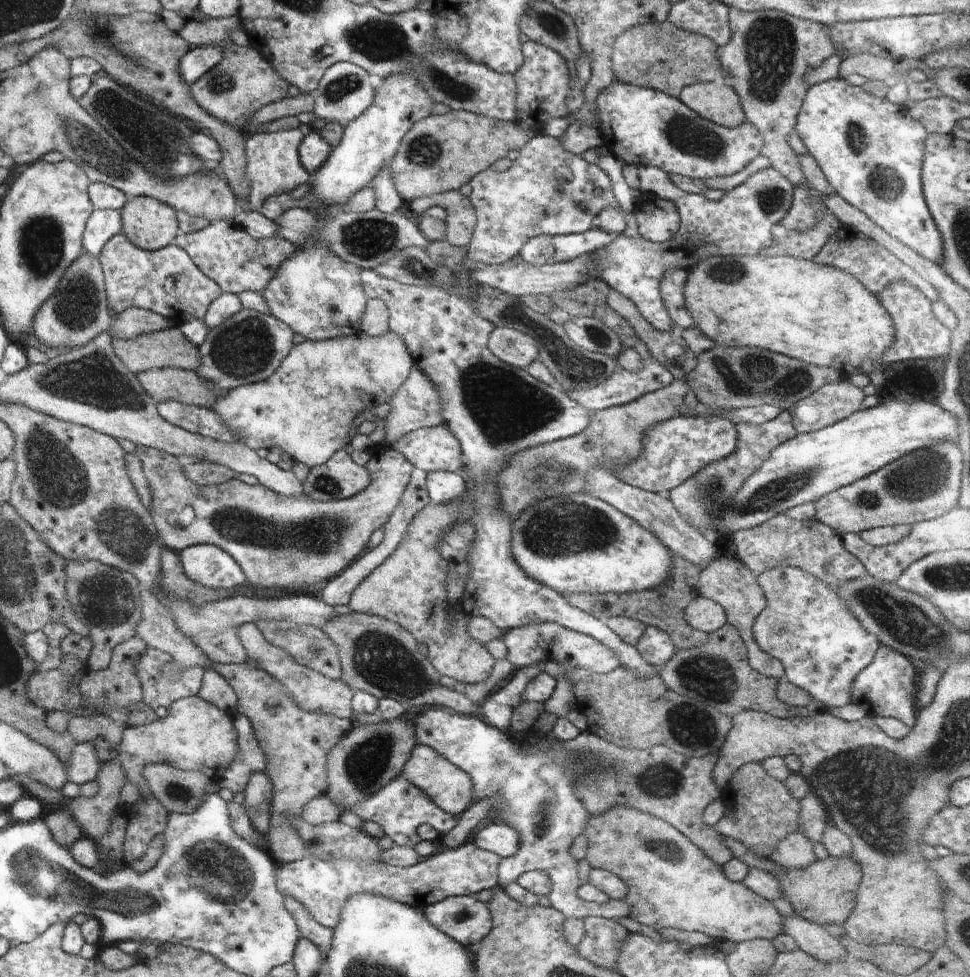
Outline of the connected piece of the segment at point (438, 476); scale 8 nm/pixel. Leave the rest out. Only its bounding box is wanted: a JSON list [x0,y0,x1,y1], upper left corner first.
[426,472,466,504]

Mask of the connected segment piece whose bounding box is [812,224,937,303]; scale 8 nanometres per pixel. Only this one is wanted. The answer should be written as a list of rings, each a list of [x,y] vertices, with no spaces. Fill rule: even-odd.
[[[846,224],[841,225],[839,232],[832,234],[826,241],[826,244],[822,246],[822,250],[812,258],[812,262],[830,265],[847,272],[850,276],[854,276],[860,284],[864,284],[866,290],[875,295],[884,292],[894,282],[906,282],[906,284],[914,286],[916,290],[920,290],[928,298],[930,303],[936,301],[936,289],[923,278],[920,278],[910,266],[906,266],[902,260],[898,260],[892,252],[880,246],[872,238],[868,238],[862,233],[858,234],[854,229],[846,226]]]

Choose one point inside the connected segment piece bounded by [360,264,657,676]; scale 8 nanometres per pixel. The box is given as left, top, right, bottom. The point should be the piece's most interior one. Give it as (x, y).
(495, 410)

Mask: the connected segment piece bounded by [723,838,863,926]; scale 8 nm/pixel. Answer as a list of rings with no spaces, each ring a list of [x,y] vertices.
[[[723,838],[724,844],[730,848],[733,858],[738,858],[746,862],[749,868],[759,868],[771,874],[780,882],[782,897],[788,900],[794,908],[796,915],[824,926],[825,924],[843,925],[846,919],[852,914],[852,909],[856,904],[856,895],[863,874],[861,866],[850,858],[832,858],[820,860],[806,866],[806,868],[789,869],[781,867],[771,861],[769,857],[758,856],[752,849],[748,850],[746,846],[736,842],[731,838]]]

